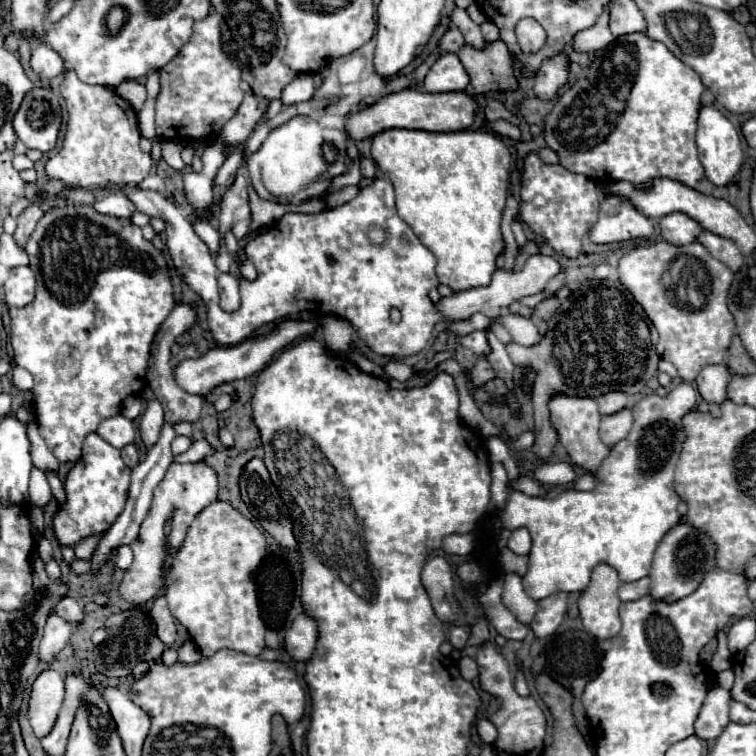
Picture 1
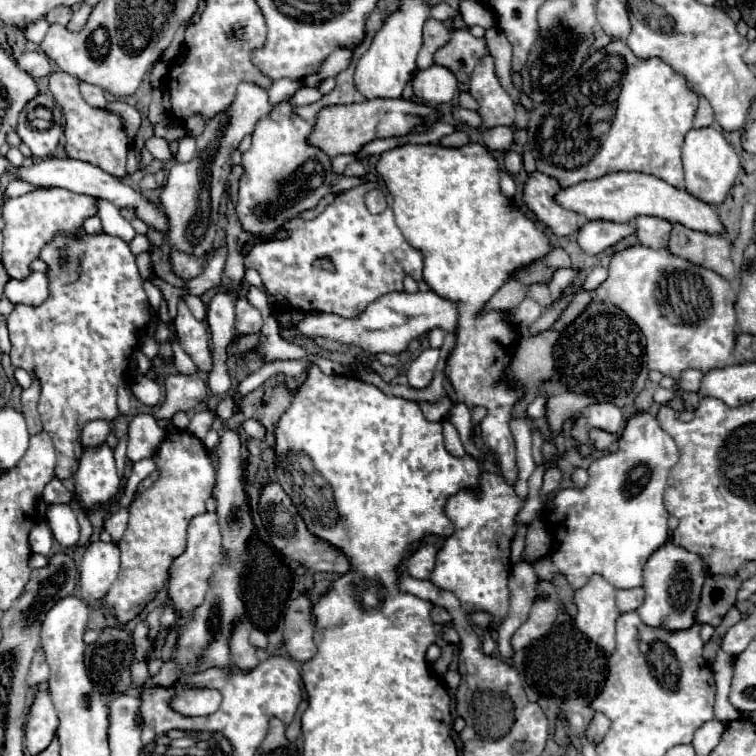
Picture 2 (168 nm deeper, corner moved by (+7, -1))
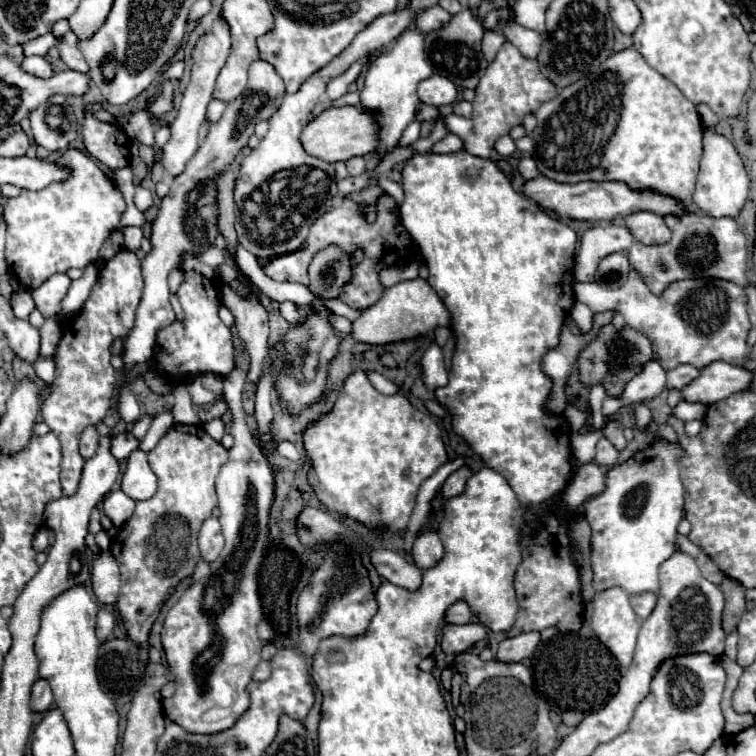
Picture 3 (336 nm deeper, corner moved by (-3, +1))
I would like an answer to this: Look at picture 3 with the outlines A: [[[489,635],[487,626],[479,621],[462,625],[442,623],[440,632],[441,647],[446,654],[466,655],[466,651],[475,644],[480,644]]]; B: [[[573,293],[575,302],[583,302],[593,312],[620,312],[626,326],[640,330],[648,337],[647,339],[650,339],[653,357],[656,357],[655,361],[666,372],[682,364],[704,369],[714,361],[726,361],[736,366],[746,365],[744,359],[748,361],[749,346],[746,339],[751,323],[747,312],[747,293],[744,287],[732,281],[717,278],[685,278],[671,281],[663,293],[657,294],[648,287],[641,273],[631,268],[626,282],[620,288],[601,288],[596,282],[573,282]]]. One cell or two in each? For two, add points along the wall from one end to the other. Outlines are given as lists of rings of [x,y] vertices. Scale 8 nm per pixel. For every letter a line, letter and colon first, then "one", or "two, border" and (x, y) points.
A: one
B: one

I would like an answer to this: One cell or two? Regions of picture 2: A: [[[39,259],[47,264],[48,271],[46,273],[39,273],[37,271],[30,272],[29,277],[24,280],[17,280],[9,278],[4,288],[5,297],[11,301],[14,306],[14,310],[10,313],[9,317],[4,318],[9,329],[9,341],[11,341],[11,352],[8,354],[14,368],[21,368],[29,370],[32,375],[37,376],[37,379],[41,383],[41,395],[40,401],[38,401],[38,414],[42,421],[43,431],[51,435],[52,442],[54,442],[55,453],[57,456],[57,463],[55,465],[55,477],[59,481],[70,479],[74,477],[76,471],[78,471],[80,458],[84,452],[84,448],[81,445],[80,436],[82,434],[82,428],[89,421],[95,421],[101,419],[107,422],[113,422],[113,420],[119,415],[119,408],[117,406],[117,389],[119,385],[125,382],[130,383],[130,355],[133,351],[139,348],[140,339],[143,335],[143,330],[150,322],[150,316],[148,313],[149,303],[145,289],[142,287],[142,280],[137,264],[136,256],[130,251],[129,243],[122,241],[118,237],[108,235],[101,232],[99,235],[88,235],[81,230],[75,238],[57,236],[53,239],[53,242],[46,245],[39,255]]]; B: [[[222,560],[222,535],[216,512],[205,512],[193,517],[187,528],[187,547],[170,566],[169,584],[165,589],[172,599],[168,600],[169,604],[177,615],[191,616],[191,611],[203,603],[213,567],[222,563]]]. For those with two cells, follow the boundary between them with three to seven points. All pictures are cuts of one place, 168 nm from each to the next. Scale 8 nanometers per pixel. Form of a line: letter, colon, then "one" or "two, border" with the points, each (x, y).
A: two, border (47, 272), (49, 295), (35, 306), (16, 305)
B: one

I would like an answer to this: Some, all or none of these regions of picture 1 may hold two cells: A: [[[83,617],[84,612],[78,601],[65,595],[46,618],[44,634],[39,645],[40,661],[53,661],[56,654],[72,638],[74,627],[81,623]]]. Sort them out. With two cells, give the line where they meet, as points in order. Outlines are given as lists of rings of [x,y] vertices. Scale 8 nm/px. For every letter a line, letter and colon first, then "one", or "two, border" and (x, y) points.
A: two, border (54, 611), (65, 618), (75, 625)

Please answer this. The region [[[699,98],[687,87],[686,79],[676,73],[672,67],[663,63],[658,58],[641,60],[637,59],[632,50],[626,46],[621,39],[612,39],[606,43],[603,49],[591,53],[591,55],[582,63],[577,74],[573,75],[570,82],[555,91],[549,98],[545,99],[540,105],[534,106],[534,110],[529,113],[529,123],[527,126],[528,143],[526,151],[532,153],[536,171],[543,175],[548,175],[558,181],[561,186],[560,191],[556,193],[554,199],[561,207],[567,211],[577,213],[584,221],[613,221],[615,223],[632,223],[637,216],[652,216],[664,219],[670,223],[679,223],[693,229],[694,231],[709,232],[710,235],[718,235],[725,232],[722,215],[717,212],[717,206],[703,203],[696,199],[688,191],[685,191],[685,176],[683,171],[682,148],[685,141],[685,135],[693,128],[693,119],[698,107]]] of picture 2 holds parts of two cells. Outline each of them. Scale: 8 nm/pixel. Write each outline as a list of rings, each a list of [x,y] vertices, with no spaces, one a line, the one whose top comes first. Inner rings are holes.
[[[612,39],[610,43],[605,44],[603,49],[591,53],[585,60],[585,63],[582,63],[577,74],[573,75],[573,78],[570,79],[570,82],[566,83],[558,91],[555,91],[540,105],[534,106],[534,110],[529,113],[529,123],[527,126],[528,143],[525,149],[529,153],[532,153],[536,163],[536,171],[556,179],[561,188],[572,187],[572,185],[576,185],[577,183],[599,179],[604,177],[604,175],[614,172],[639,172],[654,175],[654,178],[666,181],[671,187],[685,190],[682,148],[685,135],[693,128],[693,119],[696,114],[698,102],[699,98],[691,91],[690,87],[687,87],[686,79],[682,75],[679,75],[679,73],[676,73],[668,64],[663,63],[658,58],[647,60],[637,59],[623,40]]]
[[[614,172],[599,179],[585,181],[561,188],[556,196],[556,203],[567,211],[577,213],[584,221],[613,221],[632,223],[637,216],[652,216],[670,223],[679,223],[694,231],[709,232],[718,235],[725,232],[722,215],[717,206],[703,203],[688,191],[671,187],[666,181],[654,178],[654,175],[639,172]]]

